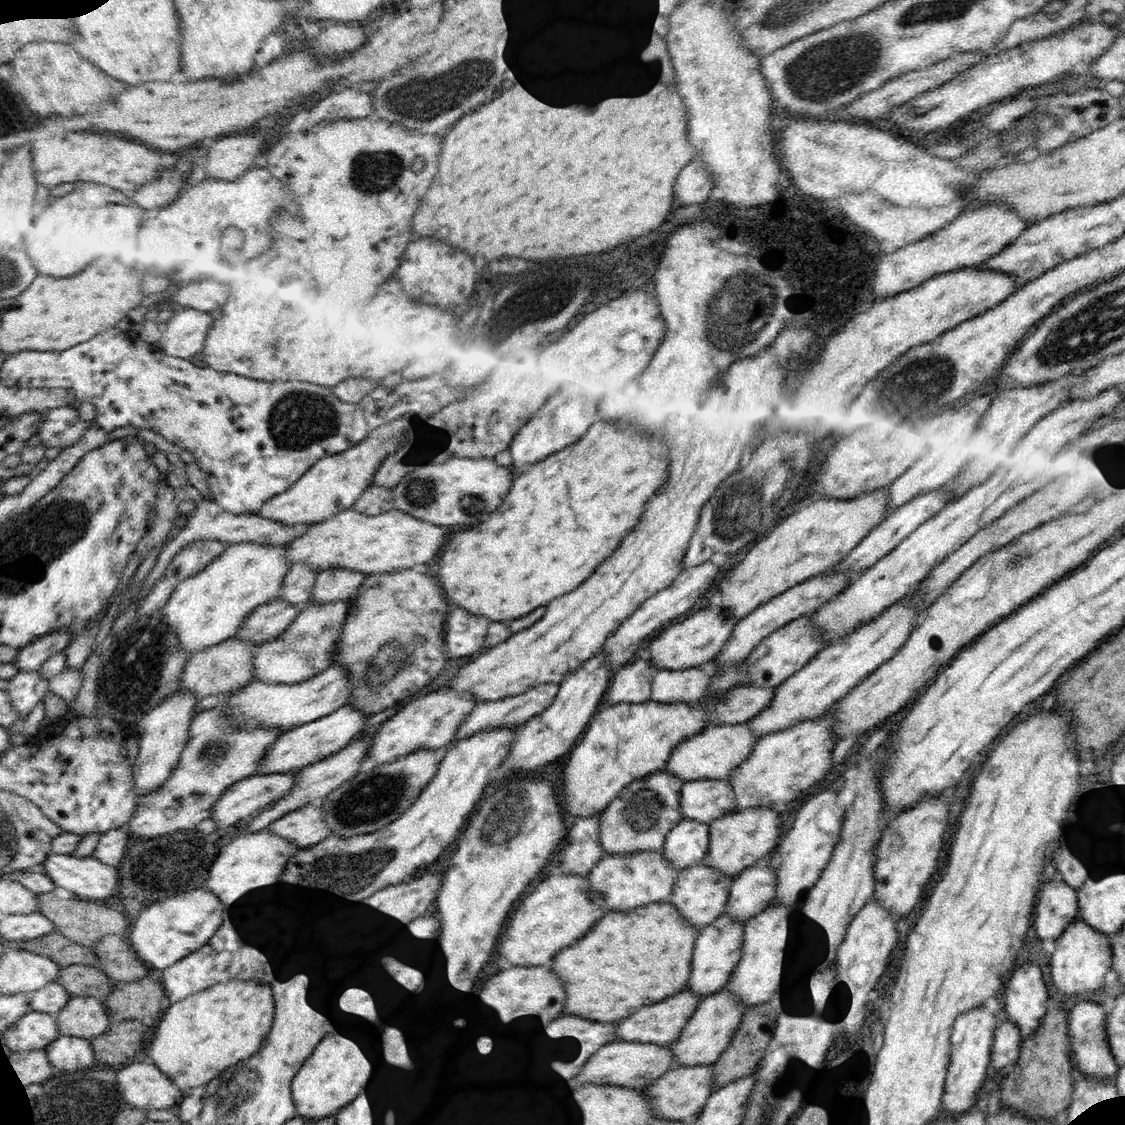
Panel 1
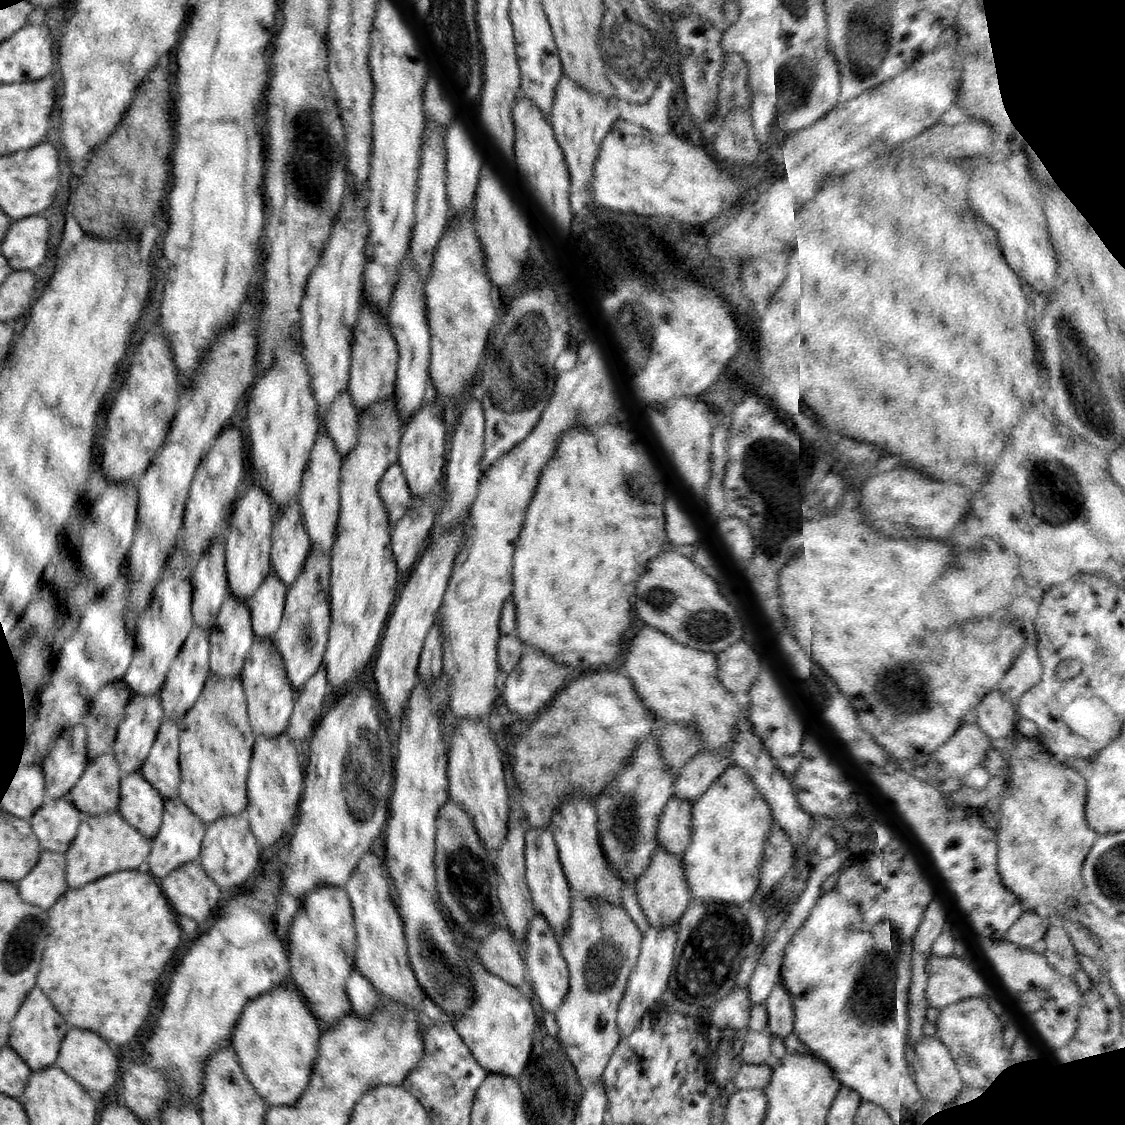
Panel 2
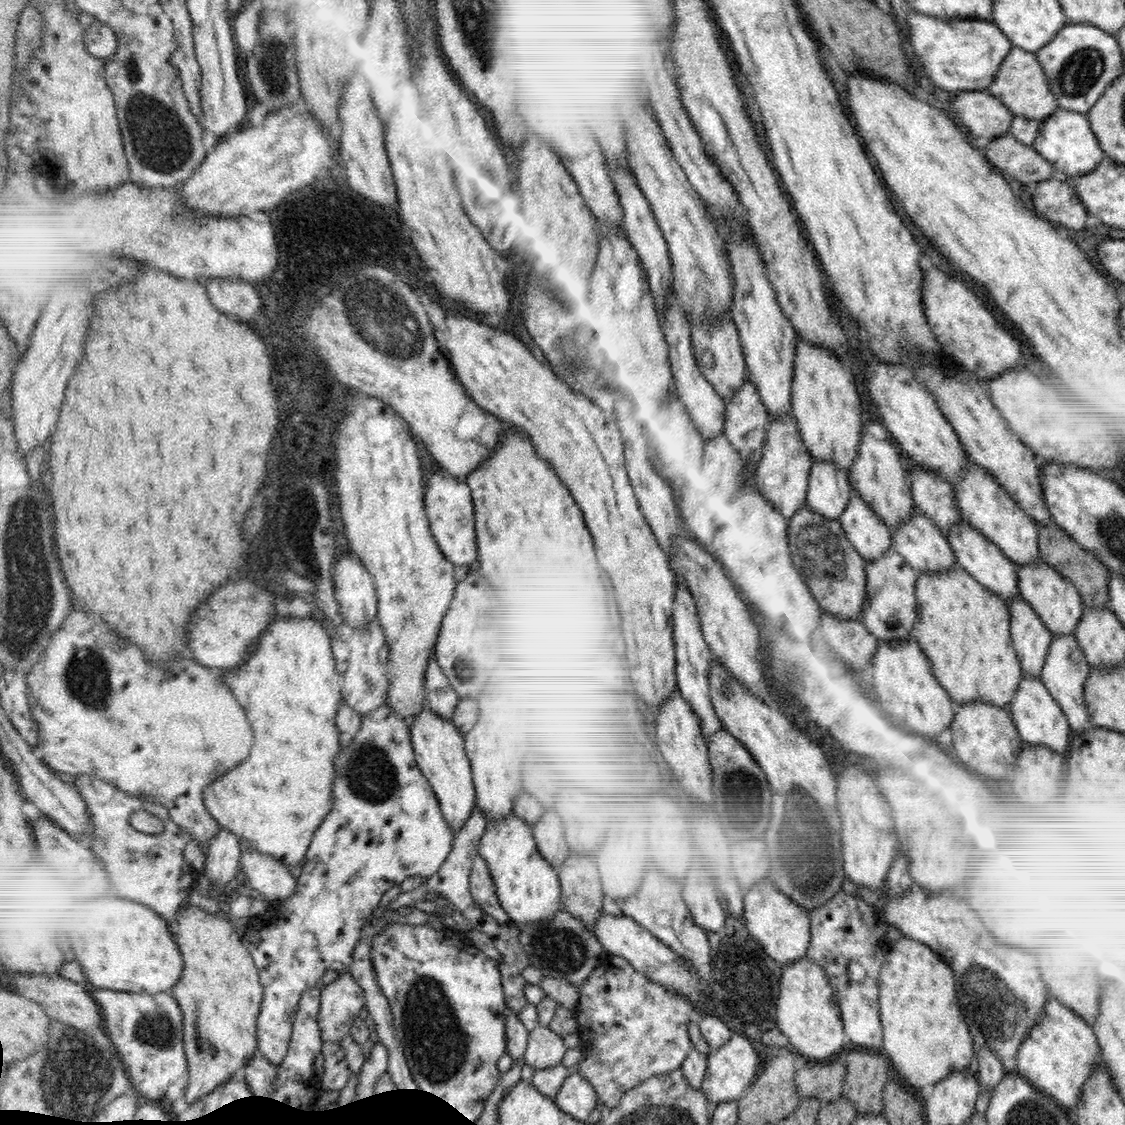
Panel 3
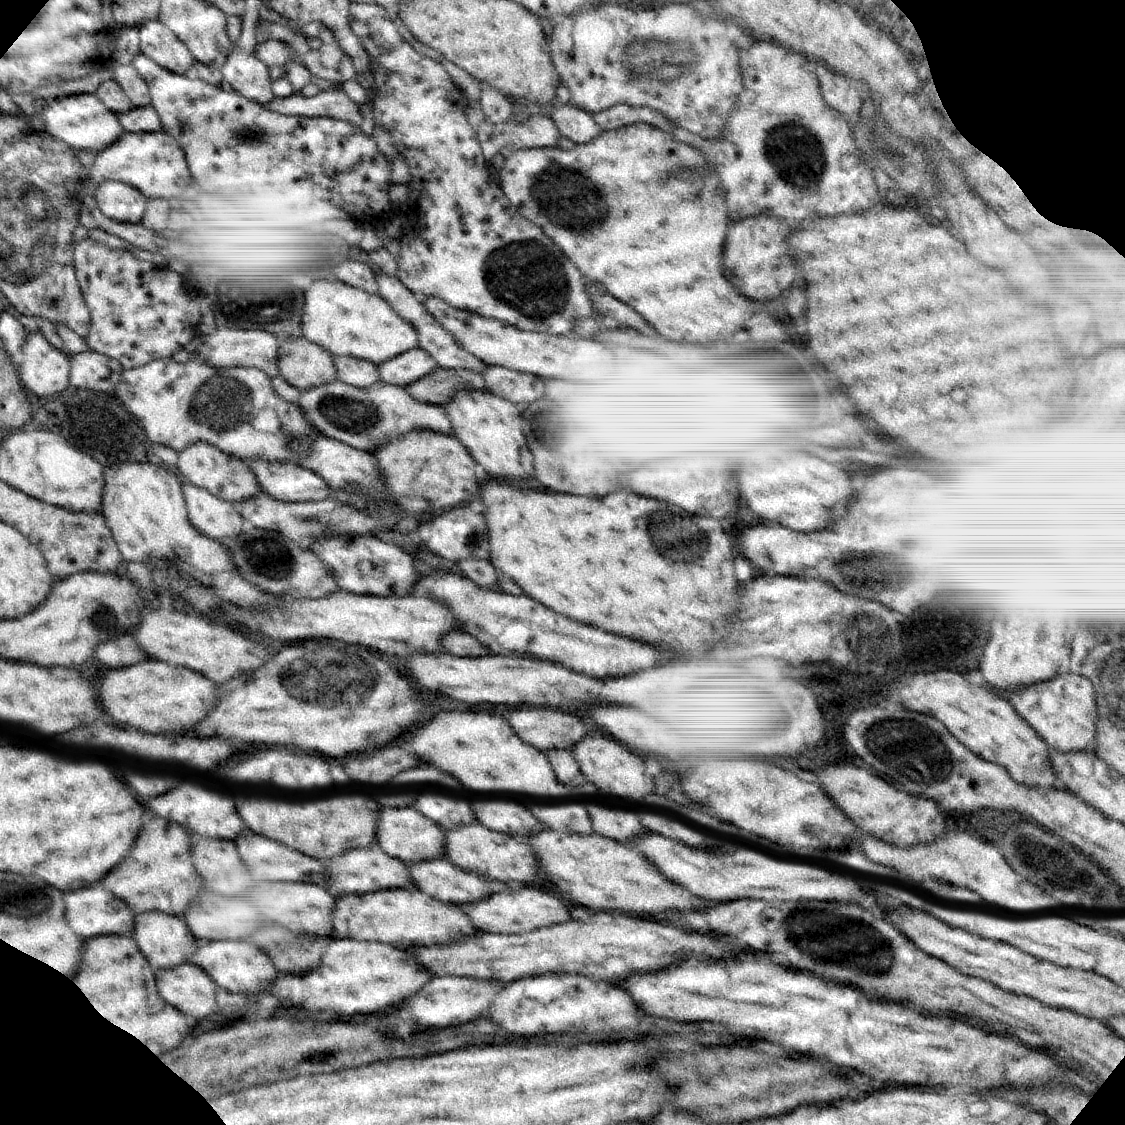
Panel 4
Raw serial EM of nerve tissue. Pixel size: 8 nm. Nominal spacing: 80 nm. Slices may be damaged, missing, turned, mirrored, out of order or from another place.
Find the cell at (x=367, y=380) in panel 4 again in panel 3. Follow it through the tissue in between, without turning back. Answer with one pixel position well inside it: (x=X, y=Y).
(x=548, y=831)

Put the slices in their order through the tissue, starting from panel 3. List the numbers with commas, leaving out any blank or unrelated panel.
3, 1, 2, 4

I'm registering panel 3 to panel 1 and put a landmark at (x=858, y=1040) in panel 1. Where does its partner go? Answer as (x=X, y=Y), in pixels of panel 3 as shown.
(x=1106, y=444)

